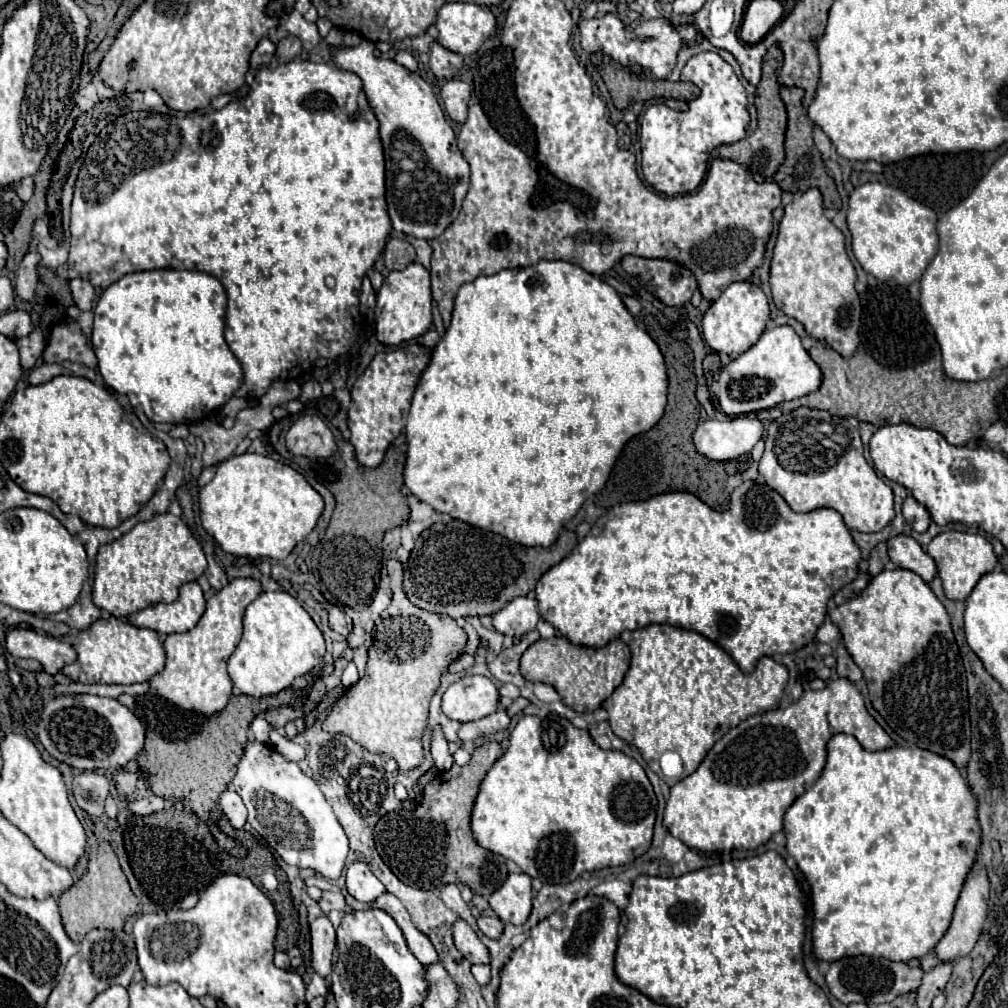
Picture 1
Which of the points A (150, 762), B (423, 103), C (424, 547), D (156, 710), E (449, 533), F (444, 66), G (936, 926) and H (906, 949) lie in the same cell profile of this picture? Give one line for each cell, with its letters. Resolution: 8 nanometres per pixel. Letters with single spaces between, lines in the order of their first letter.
A D
B
C E
F
G H

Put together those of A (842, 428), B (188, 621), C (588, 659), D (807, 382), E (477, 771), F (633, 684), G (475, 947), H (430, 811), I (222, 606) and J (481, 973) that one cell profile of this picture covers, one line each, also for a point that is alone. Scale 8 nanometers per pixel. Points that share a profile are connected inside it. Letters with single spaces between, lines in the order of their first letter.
A
B
C
D
E H
F
G
I
J

